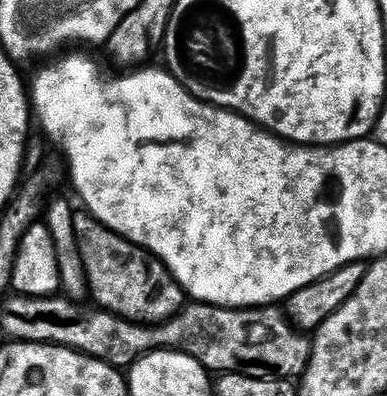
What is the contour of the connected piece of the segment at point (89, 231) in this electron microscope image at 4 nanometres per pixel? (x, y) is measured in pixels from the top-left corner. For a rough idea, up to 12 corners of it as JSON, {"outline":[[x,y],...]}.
{"outline":[[76,213],[90,297],[106,313],[169,310],[145,284],[147,251]]}

